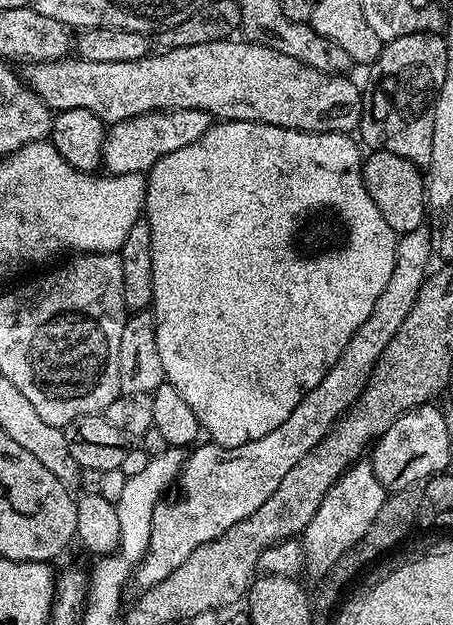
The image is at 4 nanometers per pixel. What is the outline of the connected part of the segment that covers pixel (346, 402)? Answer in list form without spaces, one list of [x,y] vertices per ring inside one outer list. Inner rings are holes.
[[[426,228],[399,237],[392,280],[388,280],[388,288],[384,288],[380,300],[376,300],[372,316],[368,316],[352,340],[348,340],[340,360],[332,364],[324,380],[302,397],[300,404],[292,408],[292,416],[288,416],[280,428],[272,428],[268,436],[260,436],[260,440],[252,440],[248,444],[198,444],[187,453],[186,462],[178,474],[178,495],[174,502],[163,500],[154,509],[148,552],[136,569],[136,582],[140,587],[147,588],[160,584],[160,580],[168,580],[168,576],[172,576],[172,572],[180,568],[196,548],[224,536],[232,524],[240,524],[240,520],[250,518],[252,512],[256,512],[256,508],[260,508],[260,504],[280,488],[280,480],[284,480],[284,476],[288,476],[288,472],[292,472],[292,468],[296,468],[296,464],[300,464],[300,460],[304,460],[304,456],[324,440],[326,433],[333,430],[334,423],[362,395],[384,348],[388,348],[388,340],[400,332],[400,324],[404,324],[408,312],[412,312],[417,304],[418,293],[431,269],[430,250],[432,254],[432,238],[430,242]]]

